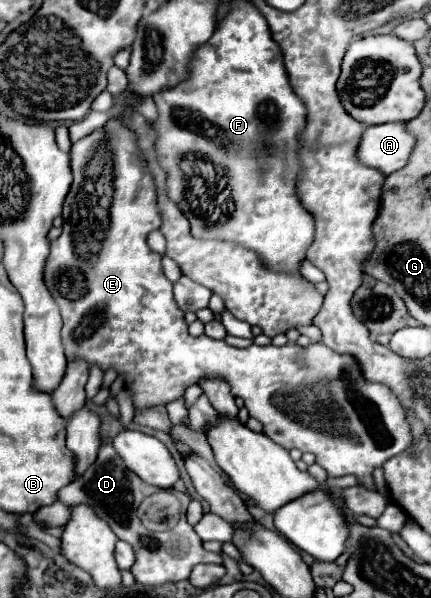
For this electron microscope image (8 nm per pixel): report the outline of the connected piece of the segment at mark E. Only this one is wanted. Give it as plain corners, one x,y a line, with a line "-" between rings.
110,120
104,126
104,130
96,130
92,134
88,134
86,138
78,140
76,144
72,144
72,174
74,174
74,182
72,182
72,188
70,188
70,192
66,196
64,212
62,212
62,218
64,218
62,234
60,234
60,238
56,238
56,240
50,242
50,256
48,256
46,266
44,266
44,284
52,292
52,298
56,300
56,304
60,308
60,314
62,314
62,320
64,320
64,326
62,326
62,344
64,344
66,358
68,360
84,360
88,366
100,366
104,372
110,370
110,368
114,368
120,376
124,376
124,388
130,392
132,404
134,404
136,410
146,410
146,408
154,408
154,406
166,406
170,402
174,402
174,400
180,400
180,398
184,398
186,388
198,384
202,378
222,378
222,380
228,380
228,384
232,386
232,396
244,400
244,406
248,408
250,416
256,418
256,420
260,420
264,424
264,434
268,438
272,438
276,444
280,444
286,450
298,448
300,452
312,452
318,458
318,464
328,472
328,476
354,474
358,478
360,486
376,490
374,482
368,482
368,479
372,478
374,468
382,466
386,460
390,460
392,456
400,454
410,444
408,422
406,422
404,410
402,410
400,402
396,400
396,396
386,386
382,386
382,384
368,384
362,378
360,368
358,368
358,364
354,362
352,356
336,354
334,350
330,350
324,344
310,344
308,348
290,346
290,344
286,344
282,348
276,348
272,344
270,346
256,346
256,344
252,344
252,346
240,350
240,348
228,346
224,340
212,340
208,336
198,336
198,338
190,336
188,334
188,326
184,322
184,314
180,312
180,308
174,302
172,282
168,282
166,276
164,276
164,272
162,272
162,266
160,266
162,256
156,254
156,252
152,252
148,248
148,244
146,244
148,232
152,232
152,230
156,230
160,226
160,212
158,212
158,206
156,206
156,190
154,190
152,174
150,174
150,170
146,166
144,156
136,148
136,140
134,140
132,132
128,132
128,128
124,128
118,120

